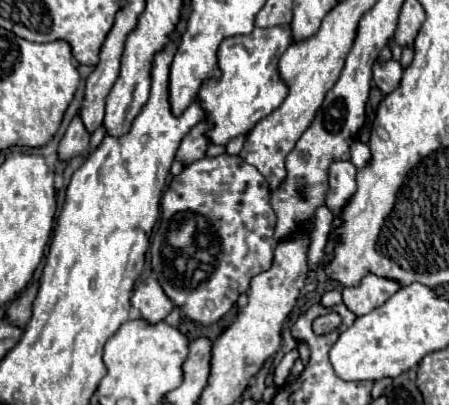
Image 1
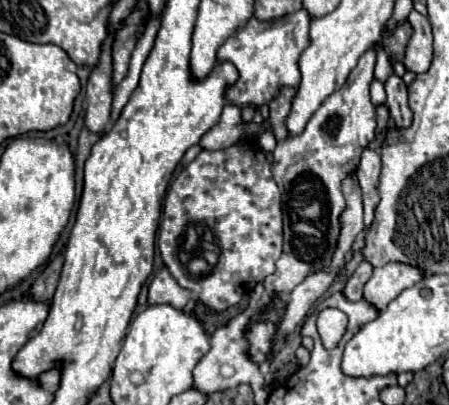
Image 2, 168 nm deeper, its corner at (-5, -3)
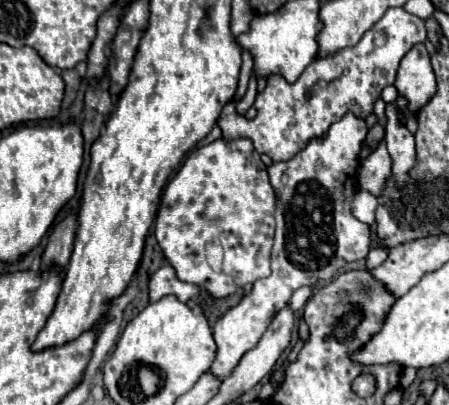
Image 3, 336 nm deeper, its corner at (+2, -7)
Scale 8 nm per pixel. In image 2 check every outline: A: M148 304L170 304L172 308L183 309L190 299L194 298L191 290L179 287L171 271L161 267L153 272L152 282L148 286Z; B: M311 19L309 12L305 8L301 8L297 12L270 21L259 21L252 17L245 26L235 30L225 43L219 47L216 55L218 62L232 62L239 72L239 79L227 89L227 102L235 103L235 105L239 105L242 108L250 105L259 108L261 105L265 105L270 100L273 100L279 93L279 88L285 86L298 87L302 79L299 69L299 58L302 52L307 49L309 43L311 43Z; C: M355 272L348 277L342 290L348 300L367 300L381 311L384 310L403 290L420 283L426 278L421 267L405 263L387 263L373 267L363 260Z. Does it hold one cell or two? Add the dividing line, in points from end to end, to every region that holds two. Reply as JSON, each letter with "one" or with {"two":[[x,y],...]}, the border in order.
{"A":"one","B":"one","C":{"two":[[374,267],[370,278],[363,286],[362,296],[364,298]]}}

